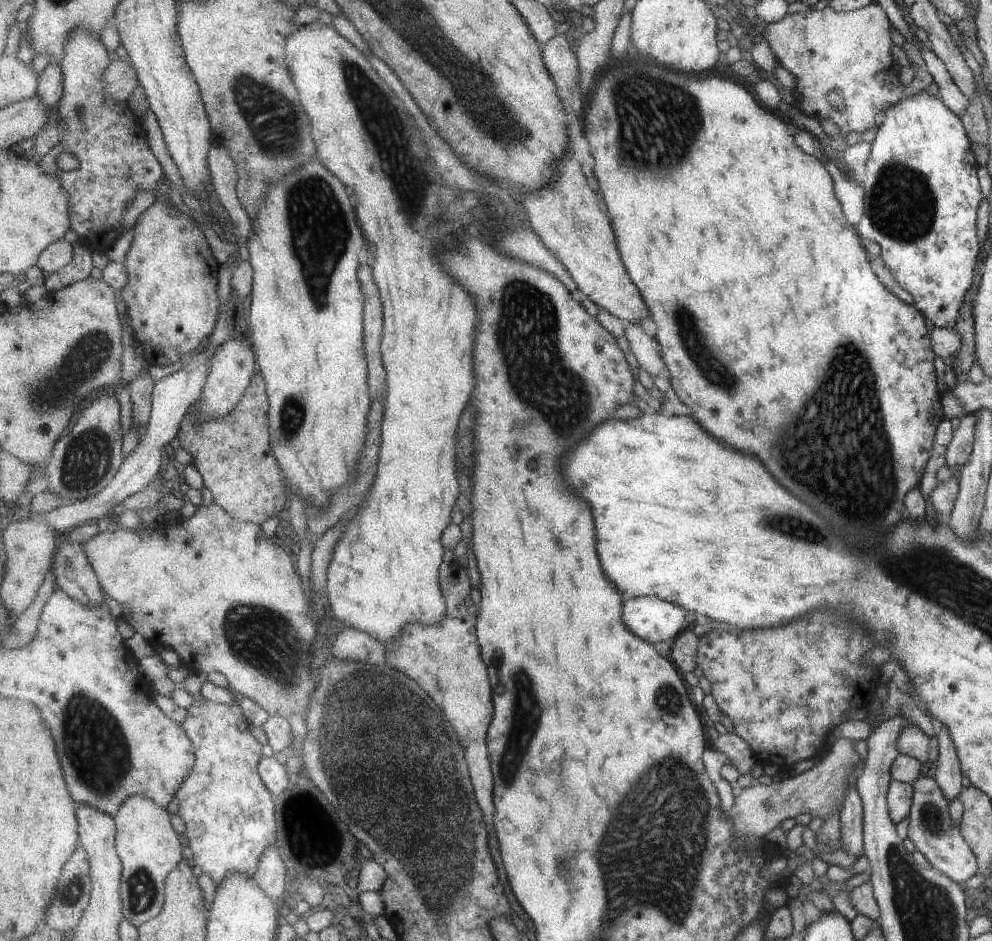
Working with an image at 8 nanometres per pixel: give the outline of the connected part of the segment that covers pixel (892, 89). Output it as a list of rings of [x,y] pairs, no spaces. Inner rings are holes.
[[[875,2],[863,8],[847,11],[846,13],[836,13],[825,6],[822,10],[814,7],[805,13],[785,15],[779,22],[765,26],[767,38],[763,39],[773,52],[776,62],[781,65],[795,80],[792,89],[792,98],[796,108],[806,116],[815,118],[817,122],[823,122],[825,118],[831,120],[837,130],[838,135],[827,137],[828,147],[820,146],[826,155],[835,155],[835,151],[842,151],[846,148],[845,136],[849,132],[862,132],[871,128],[881,112],[885,111],[889,105],[894,105],[904,98],[902,84],[897,80],[896,64],[889,49],[891,43],[891,24],[885,16],[885,12]],[[835,90],[843,100],[843,108],[835,110],[827,102],[825,94]]]

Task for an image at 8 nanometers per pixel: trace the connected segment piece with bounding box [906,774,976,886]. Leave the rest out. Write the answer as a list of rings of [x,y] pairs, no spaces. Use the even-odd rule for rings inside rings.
[[[923,774],[911,786],[912,797],[908,812],[909,824],[907,824],[906,837],[916,850],[923,854],[931,867],[962,886],[967,878],[976,874],[976,860],[969,845],[960,835],[958,826],[951,822],[947,811],[948,802],[946,798],[937,786],[935,779]]]

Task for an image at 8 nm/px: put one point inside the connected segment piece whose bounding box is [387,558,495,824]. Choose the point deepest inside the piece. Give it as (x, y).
(446, 660)

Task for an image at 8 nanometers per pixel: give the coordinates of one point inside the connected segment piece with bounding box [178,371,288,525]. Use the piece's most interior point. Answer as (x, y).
(234, 454)

